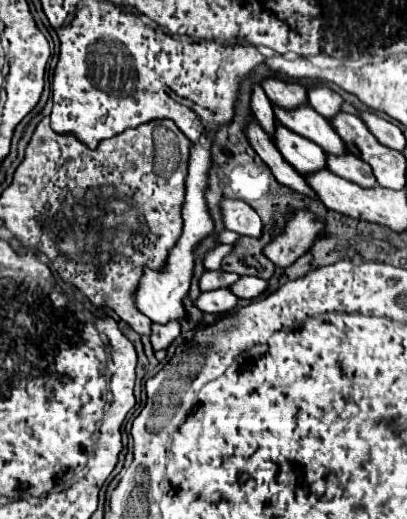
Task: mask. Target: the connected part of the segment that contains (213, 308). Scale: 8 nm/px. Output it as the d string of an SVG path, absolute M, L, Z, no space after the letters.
M221 288L221 290L211 290L211 292L201 292L201 296L193 302L201 312L211 312L211 314L223 314L229 312L237 306L239 298L231 294L231 290Z

